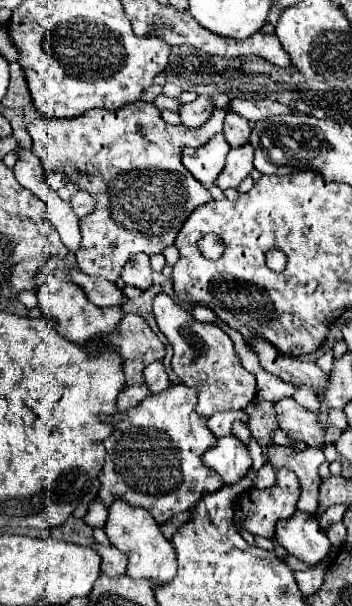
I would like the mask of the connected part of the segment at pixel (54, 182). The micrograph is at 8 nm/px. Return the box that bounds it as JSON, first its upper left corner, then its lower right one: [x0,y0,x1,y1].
[45,172,67,190]

